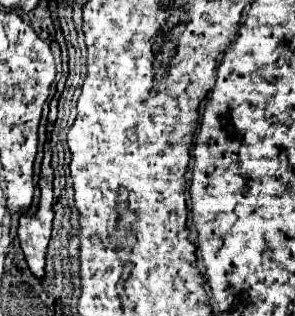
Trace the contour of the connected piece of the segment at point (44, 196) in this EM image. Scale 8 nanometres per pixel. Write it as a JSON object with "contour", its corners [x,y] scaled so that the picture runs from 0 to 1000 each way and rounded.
{"contour":[[[156,472],[149,509],[142,509],[142,547],[136,547],[136,573],[129,573],[136,598],[129,668],[115,680],[75,680],[68,712],[61,712],[68,782],[88,807],[102,858],[122,877],[149,870],[149,813],[156,813],[156,782],[163,782],[163,763],[169,763],[176,693],[183,693],[176,655],[180,551],[180,535],[169,528],[169,472]]]}

